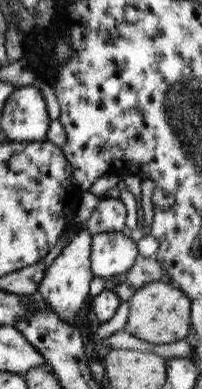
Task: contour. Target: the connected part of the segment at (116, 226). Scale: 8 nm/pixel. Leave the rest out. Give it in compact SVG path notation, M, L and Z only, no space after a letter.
M102 197L98 204L83 229L87 229L92 236L105 232L121 232L127 217L123 202L117 198Z

